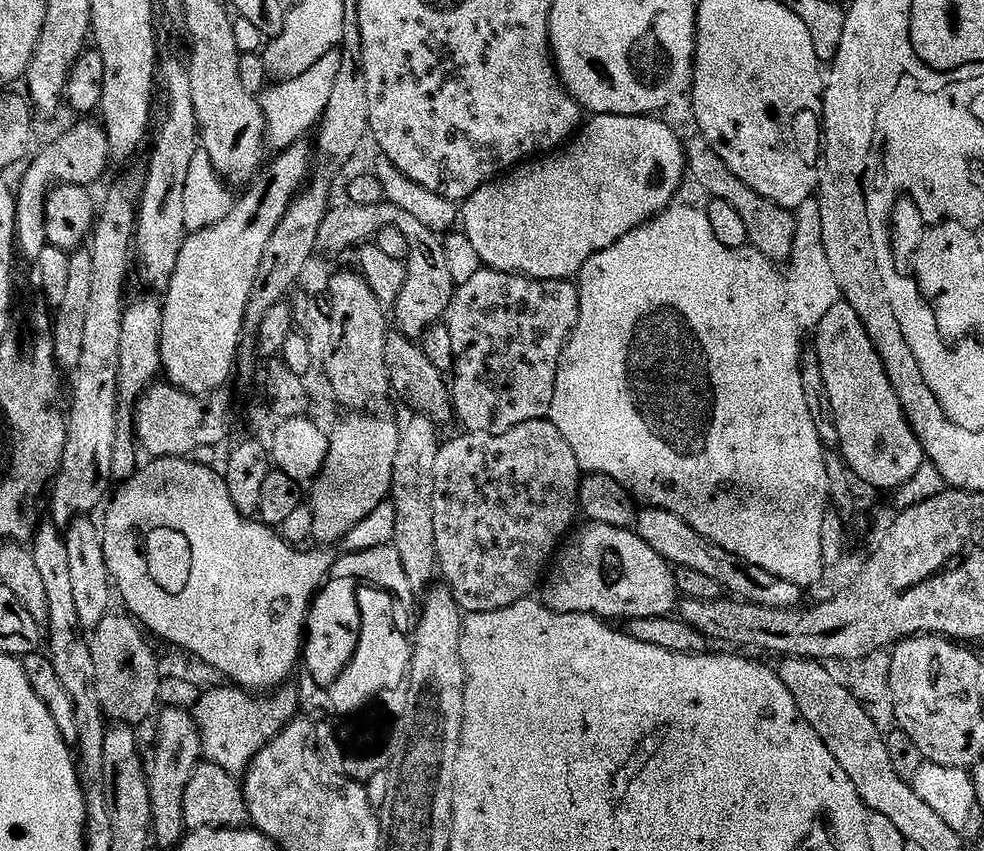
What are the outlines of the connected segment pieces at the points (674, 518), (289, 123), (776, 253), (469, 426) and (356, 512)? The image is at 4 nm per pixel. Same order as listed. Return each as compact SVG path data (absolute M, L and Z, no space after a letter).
M648 506L637 511L634 531L642 538L642 542L646 542L646 546L650 546L650 550L654 550L654 554L668 561L673 569L698 570L698 574L706 574L706 578L718 582L720 589L729 597L767 608L799 608L805 603L805 589L801 585L780 580L774 574L722 550L722 546L707 540L705 536L695 532L685 520L678 518L678 514L667 512L665 508Z
M331 54L325 57L323 61L312 71L305 74L305 76L298 77L296 80L281 80L273 83L273 88L269 90L265 96L262 96L262 107L264 110L264 117L268 123L267 139L276 147L276 150L283 150L290 148L294 144L299 144L305 139L304 135L308 131L315 129L320 121L324 118L324 111L330 102L330 94L334 94L334 82L340 73L340 66L342 60L339 55Z
M702 138L695 139L692 141L689 139L686 144L686 155L691 175L696 175L697 182L709 192L709 197L712 200L730 202L730 206L734 206L734 210L738 210L742 222L746 222L746 234L751 247L770 261L791 261L798 247L796 220L792 217L795 215L789 209L778 206L774 202L762 198L762 194L750 190L750 186L746 186L746 182L742 182L742 178L738 178L728 169L726 162L722 162L722 158L718 158L716 151L709 148L707 142Z
M481 270L474 278L459 285L458 294L452 297L452 305L448 307L446 323L450 330L450 338L454 338L454 354L456 366L450 380L450 395L454 416L457 421L464 423L465 433L485 436L501 436L514 431L531 420L542 420L551 417L552 403L558 391L558 381L562 375L562 361L568 342L576 323L580 320L580 289L571 279L567 280L533 280L530 276L517 276L515 272L498 272Z
M352 414L349 420L340 424L336 433L332 432L330 439L328 461L322 473L311 485L312 501L310 507L314 514L314 537L321 540L321 545L339 545L341 541L353 532L370 513L375 512L381 504L389 499L392 490L392 475L394 474L394 460L398 454L401 425L396 425L392 420L375 420L372 414Z

